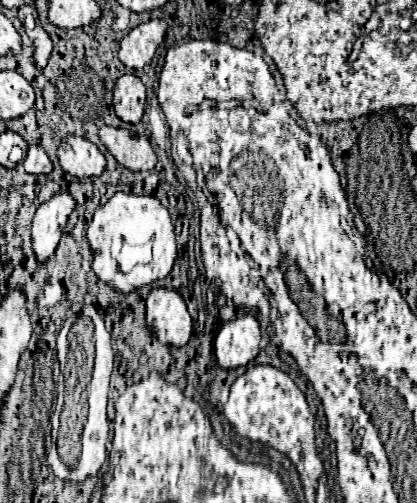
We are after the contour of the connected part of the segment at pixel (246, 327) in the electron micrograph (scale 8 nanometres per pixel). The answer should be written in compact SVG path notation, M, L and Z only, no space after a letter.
M254 316L226 322L214 338L214 356L220 368L232 370L246 366L260 350L260 324Z

